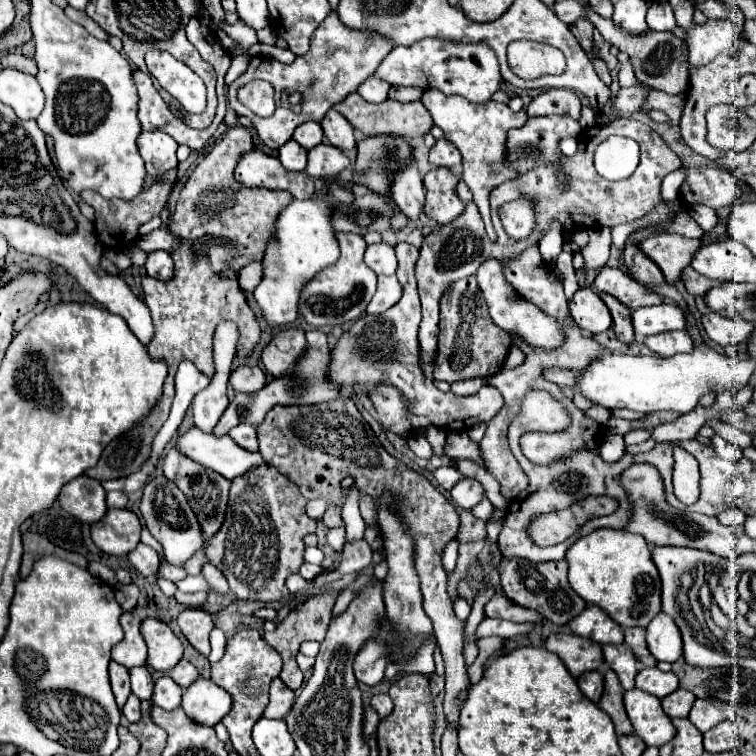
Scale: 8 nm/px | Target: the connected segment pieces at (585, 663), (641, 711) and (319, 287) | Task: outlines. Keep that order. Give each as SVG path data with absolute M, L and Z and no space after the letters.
M556 633L550 635L544 647L556 653L572 677L580 677L586 671L596 671L604 665L602 647L594 645L584 637L576 637L572 633Z
M632 689L624 693L624 705L634 733L642 737L646 745L662 747L674 737L674 725L660 707L660 699L646 691Z
M338 233L338 237L340 237L340 259L328 269L322 269L304 287L300 299L300 313L314 327L326 327L326 325L332 327L358 319L366 311L366 305L370 303L376 291L376 273L362 259L366 251L364 239L356 233Z

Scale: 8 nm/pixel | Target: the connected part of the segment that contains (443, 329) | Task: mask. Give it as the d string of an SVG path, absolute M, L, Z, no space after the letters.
M464 277L454 281L440 297L440 335L438 335L438 353L434 361L434 379L448 383L472 379L472 377L492 377L496 375L512 347L508 333L496 329L488 321L488 309L480 297L476 277Z

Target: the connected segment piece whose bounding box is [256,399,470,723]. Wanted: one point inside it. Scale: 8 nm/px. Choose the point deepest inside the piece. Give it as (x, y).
(314, 445)

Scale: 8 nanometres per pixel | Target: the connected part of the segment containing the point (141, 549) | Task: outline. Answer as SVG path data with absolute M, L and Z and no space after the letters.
M140 543L134 551L130 551L130 553L128 553L128 559L130 559L130 563L132 563L144 577L156 575L158 565L160 565L160 555L158 555L152 547L148 547L148 545L144 545L144 543Z

